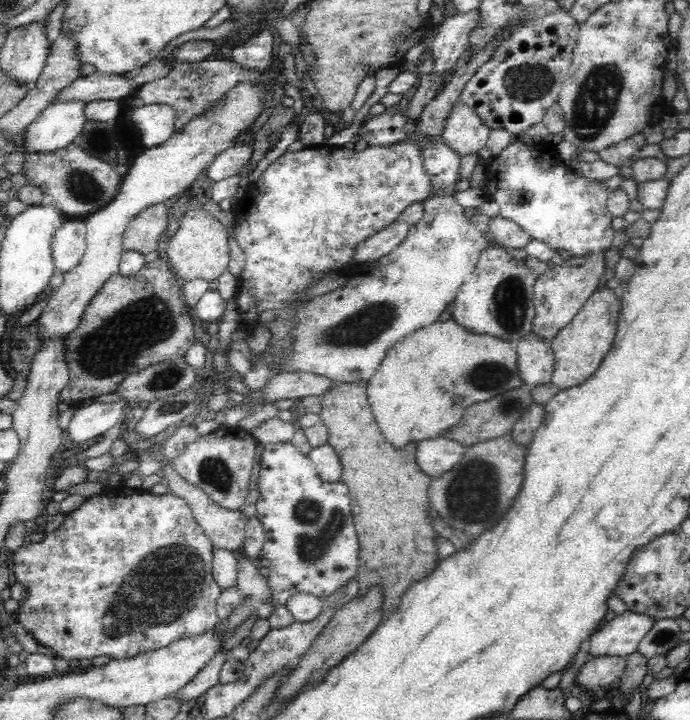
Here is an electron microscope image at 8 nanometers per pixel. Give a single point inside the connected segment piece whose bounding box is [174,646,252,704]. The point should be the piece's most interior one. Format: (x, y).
(208, 678)

